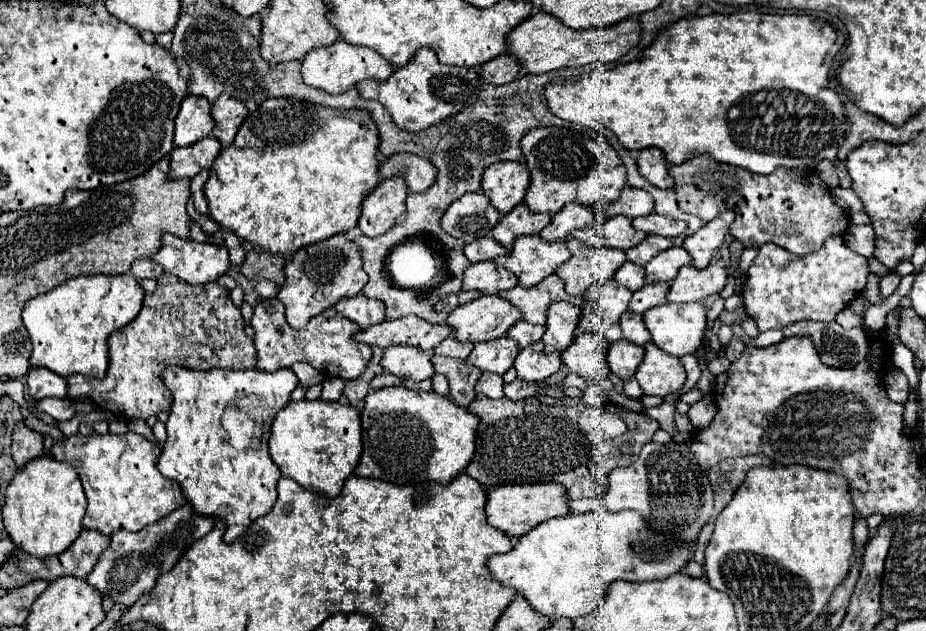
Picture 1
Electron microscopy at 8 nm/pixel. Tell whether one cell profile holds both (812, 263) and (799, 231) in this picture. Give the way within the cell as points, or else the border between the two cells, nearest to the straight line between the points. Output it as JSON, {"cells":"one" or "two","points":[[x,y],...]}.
{"cells":"two","points":[[758,248],[763,244],[773,243],[795,256],[804,256],[819,251],[826,242],[826,239],[833,234],[842,235]]}

